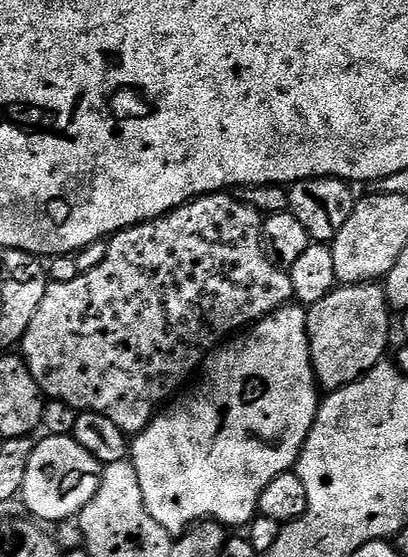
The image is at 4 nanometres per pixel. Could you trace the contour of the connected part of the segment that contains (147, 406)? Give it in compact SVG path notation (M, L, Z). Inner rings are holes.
M232 193L201 195L198 199L191 199L156 219L147 219L144 223L116 232L107 240L107 245L105 259L89 271L74 277L74 281L49 282L42 297L42 305L38 305L18 347L30 373L34 373L34 381L38 381L40 390L49 400L65 402L80 413L93 411L110 417L110 421L114 421L114 425L118 425L118 429L122 429L129 437L135 437L148 428L148 422L158 414L158 408L167 404L185 386L183 383L187 381L188 375L195 376L201 370L204 360L221 346L222 341L235 336L241 329L251 327L259 319L266 318L271 311L291 304L294 299L291 274L285 268L272 263L264 252L260 212L237 199Z

